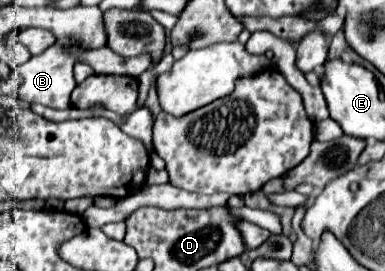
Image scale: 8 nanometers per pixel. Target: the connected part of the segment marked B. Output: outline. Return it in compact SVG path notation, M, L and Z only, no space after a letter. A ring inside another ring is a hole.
M57 40L51 48L47 48L45 52L33 56L29 62L19 66L19 74L21 74L21 86L17 92L19 102L27 106L43 104L43 106L57 108L57 110L71 108L71 92L75 88L75 78L73 78L75 58L67 52L67 46L71 44L73 42L69 40Z

